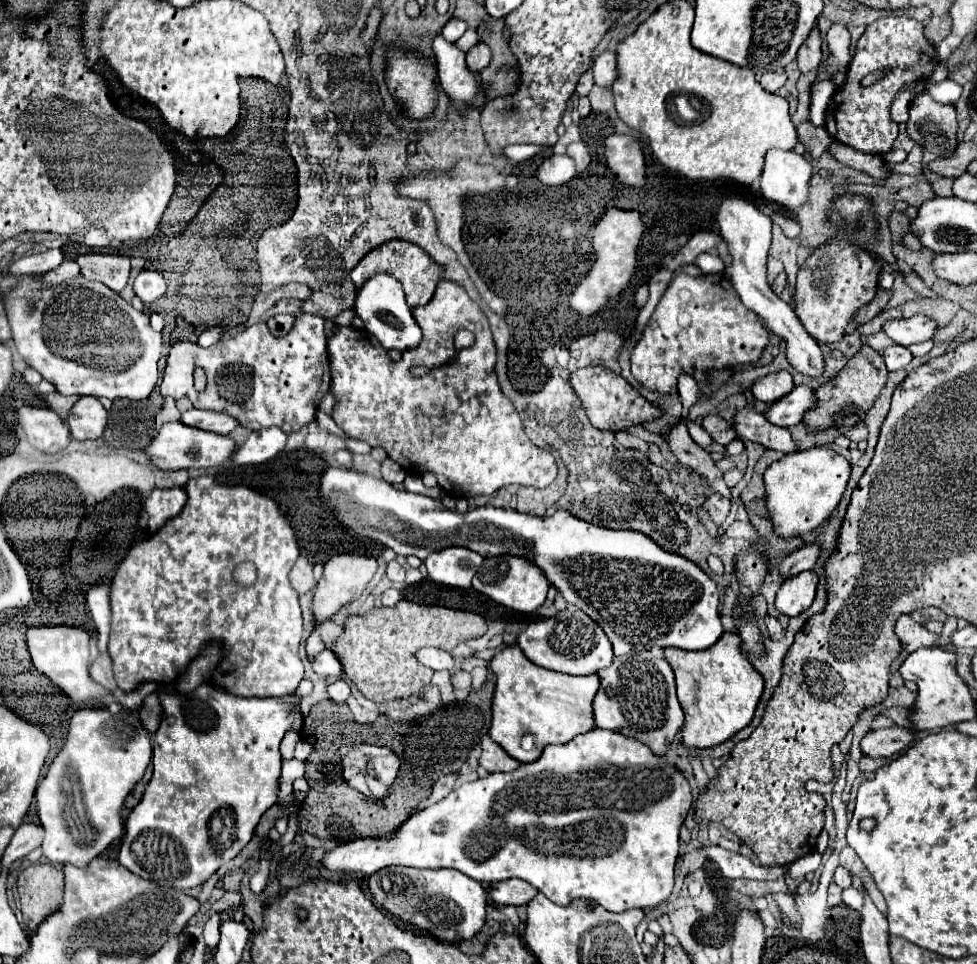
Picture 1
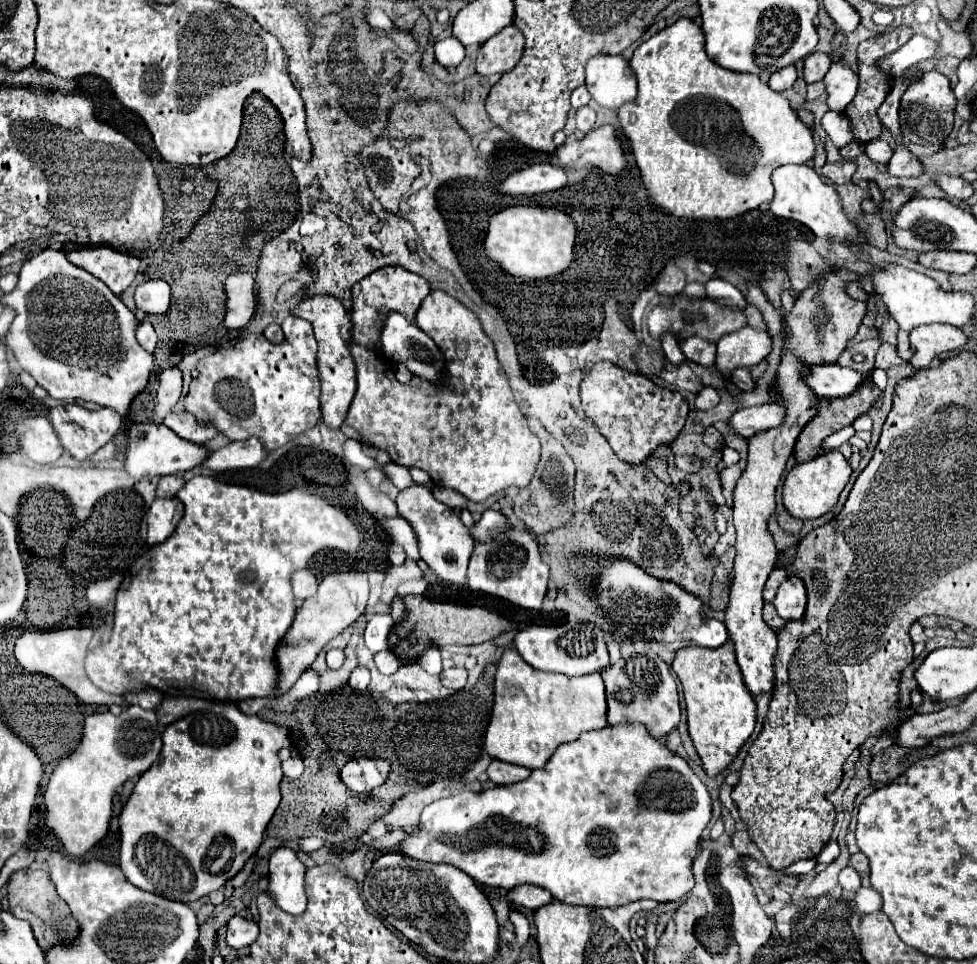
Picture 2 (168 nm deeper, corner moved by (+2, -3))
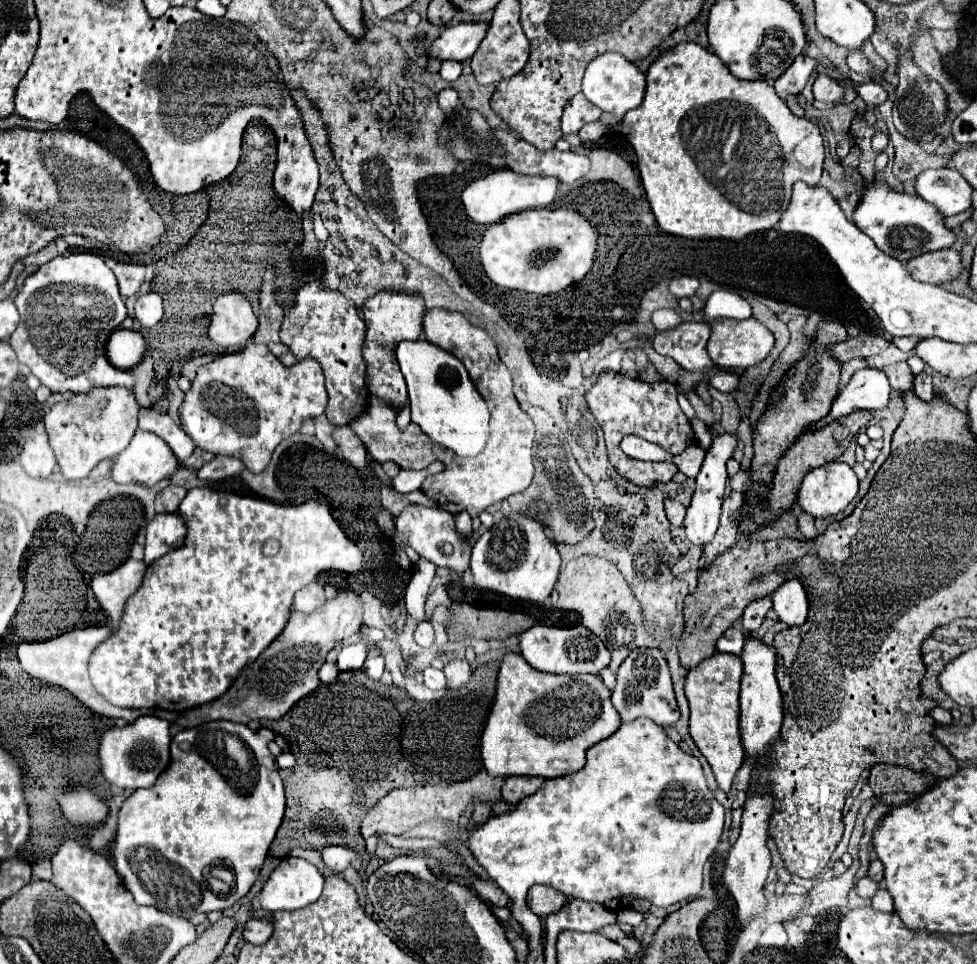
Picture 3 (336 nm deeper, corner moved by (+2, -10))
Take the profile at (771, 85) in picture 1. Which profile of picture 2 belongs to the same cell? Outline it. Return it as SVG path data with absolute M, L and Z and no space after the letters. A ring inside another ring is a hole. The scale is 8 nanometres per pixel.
M788 65L788 67L780 69L780 71L776 71L776 73L770 77L768 85L770 85L774 91L786 91L786 89L790 89L790 87L794 85L796 79L798 79L796 65Z

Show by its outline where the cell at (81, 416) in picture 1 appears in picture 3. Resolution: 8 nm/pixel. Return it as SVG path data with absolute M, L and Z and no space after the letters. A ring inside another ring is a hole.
M94 388L88 394L76 394L68 402L58 402L44 416L50 446L58 466L68 480L80 480L104 458L120 454L136 432L138 406L132 392L126 388Z

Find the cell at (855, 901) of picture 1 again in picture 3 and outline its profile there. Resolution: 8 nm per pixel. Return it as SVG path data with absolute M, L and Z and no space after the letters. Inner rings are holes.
M880 888L874 896L872 896L872 904L870 904L874 910L880 910L880 912L892 912L892 898L890 894Z

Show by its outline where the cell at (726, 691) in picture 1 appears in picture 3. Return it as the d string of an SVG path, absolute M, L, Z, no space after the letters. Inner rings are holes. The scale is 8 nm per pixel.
M716 652L712 658L702 660L698 666L690 668L684 682L684 692L690 702L690 736L698 750L706 756L718 786L728 792L732 778L744 762L744 746L740 742L740 678L742 660L734 654Z

